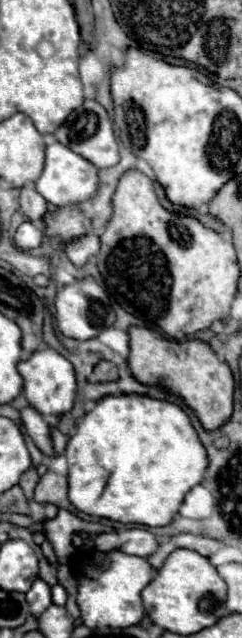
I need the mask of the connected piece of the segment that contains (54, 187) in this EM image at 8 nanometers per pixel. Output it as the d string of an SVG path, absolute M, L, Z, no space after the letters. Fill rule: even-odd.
M53 141L53 143L49 143L49 147L45 151L45 167L43 167L43 173L39 175L39 179L35 181L35 189L55 207L75 205L75 203L93 199L97 195L97 191L99 191L97 173L99 173L99 169L93 163L89 163L81 155L73 153L69 147L61 145L59 141Z

